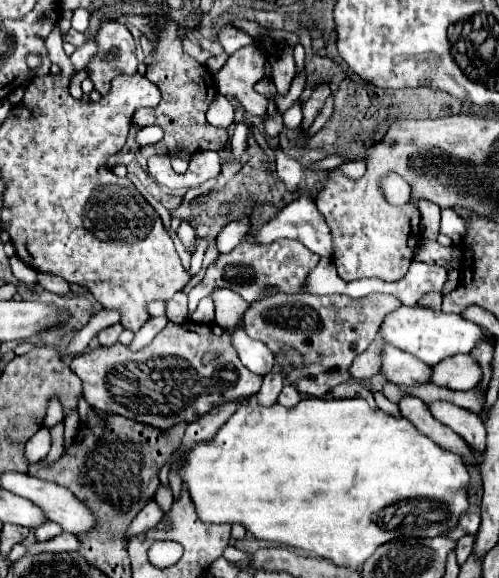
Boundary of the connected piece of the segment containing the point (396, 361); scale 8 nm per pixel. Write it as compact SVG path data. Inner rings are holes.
M387 344L381 354L381 374L389 382L411 386L411 384L429 384L433 372L425 362Z

